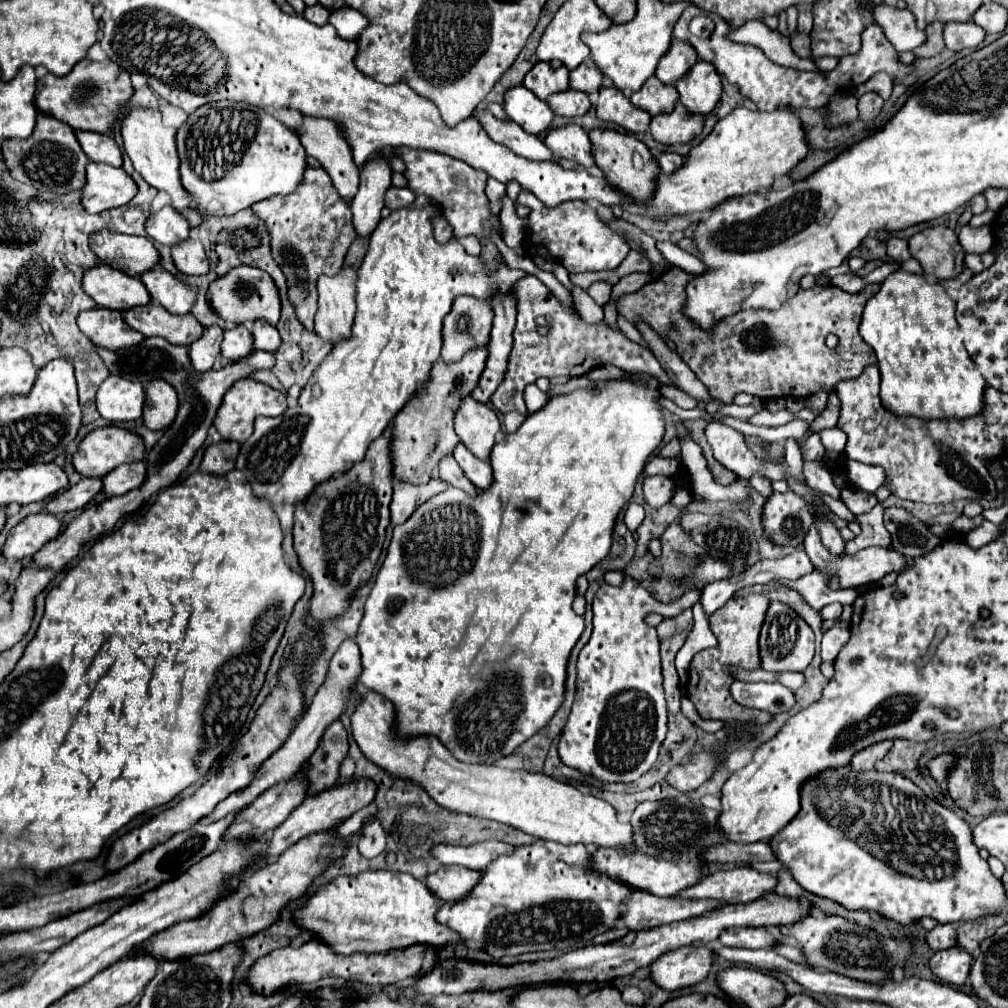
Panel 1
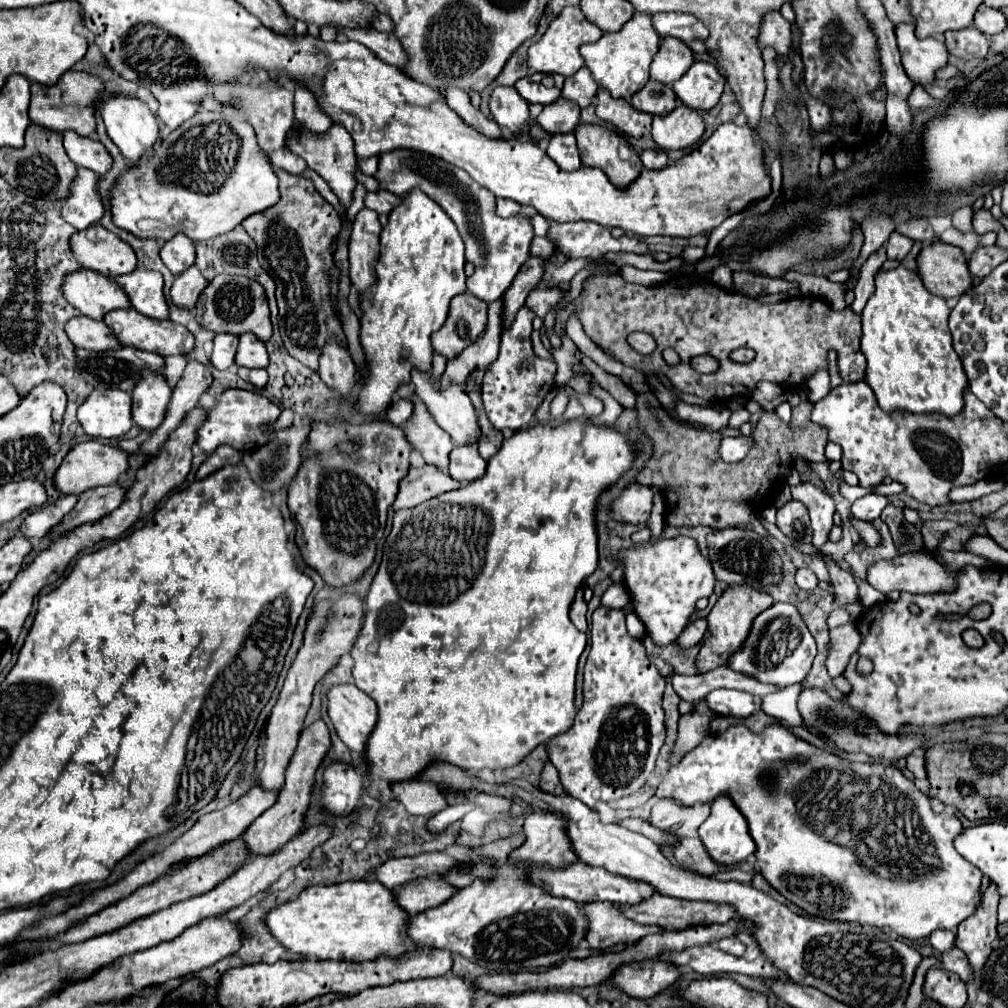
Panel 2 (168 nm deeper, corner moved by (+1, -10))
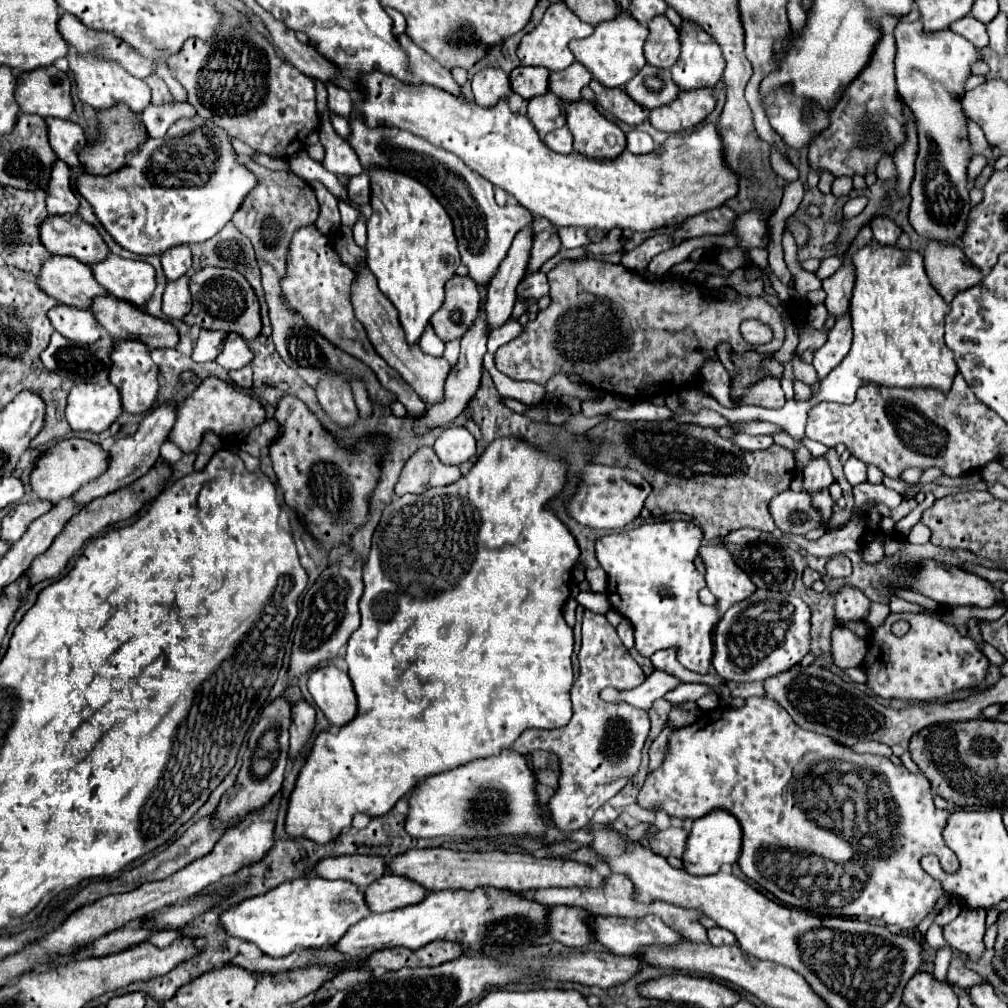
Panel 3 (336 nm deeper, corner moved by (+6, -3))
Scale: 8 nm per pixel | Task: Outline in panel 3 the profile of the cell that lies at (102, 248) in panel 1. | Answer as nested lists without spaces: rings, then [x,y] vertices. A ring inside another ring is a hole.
[[[48,216],[40,226],[40,240],[52,254],[72,256],[84,264],[96,264],[110,254],[98,230],[74,216]]]

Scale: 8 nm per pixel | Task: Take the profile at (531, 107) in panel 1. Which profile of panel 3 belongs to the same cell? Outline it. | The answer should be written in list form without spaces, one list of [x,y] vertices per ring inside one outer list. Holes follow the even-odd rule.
[[[500,68],[480,70],[472,78],[472,92],[474,92],[476,104],[480,104],[484,108],[496,106],[500,102],[500,98],[508,98],[508,94],[512,92],[510,78]]]

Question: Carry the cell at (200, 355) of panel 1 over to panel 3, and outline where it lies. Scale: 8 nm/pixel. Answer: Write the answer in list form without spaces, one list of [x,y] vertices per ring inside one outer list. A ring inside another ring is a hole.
[[[158,402],[156,408],[150,414],[144,416],[144,420],[140,422],[136,434],[132,434],[128,438],[118,438],[114,442],[114,446],[110,448],[112,460],[110,460],[108,470],[100,478],[96,478],[96,480],[88,482],[86,486],[82,486],[74,494],[76,500],[82,502],[82,504],[88,504],[94,498],[108,496],[108,494],[112,494],[112,492],[116,492],[116,490],[120,490],[120,488],[124,488],[128,484],[134,484],[140,476],[144,476],[148,470],[152,470],[156,460],[160,458],[160,446],[168,440],[174,422],[176,422],[176,404],[160,404]]]

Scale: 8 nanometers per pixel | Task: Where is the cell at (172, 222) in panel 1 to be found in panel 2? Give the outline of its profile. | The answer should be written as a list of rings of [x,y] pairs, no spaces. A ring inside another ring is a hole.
[[[175,235],[161,249],[161,259],[173,275],[181,275],[195,263],[195,245],[185,235]]]

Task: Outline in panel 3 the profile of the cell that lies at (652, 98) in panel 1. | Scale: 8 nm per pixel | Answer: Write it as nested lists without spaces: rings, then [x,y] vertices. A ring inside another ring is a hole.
[[[646,64],[626,84],[626,92],[634,102],[638,102],[638,104],[642,104],[642,106],[652,110],[652,108],[658,108],[658,106],[674,102],[680,90],[672,82],[670,70]]]

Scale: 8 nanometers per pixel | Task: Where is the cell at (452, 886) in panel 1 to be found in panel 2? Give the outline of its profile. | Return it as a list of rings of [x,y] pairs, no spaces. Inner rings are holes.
[[[423,877],[423,879],[405,883],[401,887],[401,891],[395,893],[395,901],[405,913],[417,915],[429,907],[441,905],[453,893],[455,891],[449,891],[449,887],[445,887],[443,879],[425,879]]]

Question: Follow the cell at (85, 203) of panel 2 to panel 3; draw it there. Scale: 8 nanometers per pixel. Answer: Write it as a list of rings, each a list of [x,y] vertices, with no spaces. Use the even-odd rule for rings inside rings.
[[[62,160],[54,162],[52,168],[52,176],[50,176],[50,184],[48,184],[48,196],[46,196],[46,208],[50,214],[74,214],[80,206],[72,184],[70,184],[70,172],[72,168],[68,168],[68,164],[64,164]]]

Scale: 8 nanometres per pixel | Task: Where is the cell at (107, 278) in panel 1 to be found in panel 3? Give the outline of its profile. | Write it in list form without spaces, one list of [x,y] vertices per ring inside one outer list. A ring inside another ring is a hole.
[[[54,256],[42,266],[40,288],[60,304],[82,310],[88,310],[96,296],[106,294],[96,284],[90,266],[70,256]]]

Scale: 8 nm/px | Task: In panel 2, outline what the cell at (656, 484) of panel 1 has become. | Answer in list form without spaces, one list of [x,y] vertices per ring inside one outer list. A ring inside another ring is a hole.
[[[629,483],[611,503],[611,519],[619,523],[647,523],[653,507],[653,491],[647,485]]]

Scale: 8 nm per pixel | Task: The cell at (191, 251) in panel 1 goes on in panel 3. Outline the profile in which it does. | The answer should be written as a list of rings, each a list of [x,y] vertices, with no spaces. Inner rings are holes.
[[[188,274],[178,278],[178,280],[168,282],[168,286],[164,290],[164,300],[162,300],[162,310],[164,310],[166,316],[184,318],[190,312],[192,298],[190,298],[188,282],[190,282]]]

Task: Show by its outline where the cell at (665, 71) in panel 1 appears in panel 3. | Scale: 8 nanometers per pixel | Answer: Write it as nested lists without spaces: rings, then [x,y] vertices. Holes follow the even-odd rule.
[[[656,16],[648,24],[650,36],[644,46],[646,62],[656,68],[670,68],[680,56],[680,42],[678,30],[670,24],[666,16]]]

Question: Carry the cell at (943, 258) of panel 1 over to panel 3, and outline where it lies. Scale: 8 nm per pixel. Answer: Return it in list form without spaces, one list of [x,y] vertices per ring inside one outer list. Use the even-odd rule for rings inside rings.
[[[928,240],[922,256],[932,286],[948,304],[958,292],[972,288],[982,280],[982,272],[966,260],[960,246]]]

